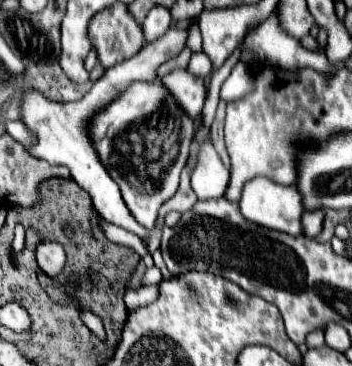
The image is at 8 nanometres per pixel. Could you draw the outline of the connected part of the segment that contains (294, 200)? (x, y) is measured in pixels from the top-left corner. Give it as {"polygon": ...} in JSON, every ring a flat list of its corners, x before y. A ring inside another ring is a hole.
{"polygon":[[255,177,253,181,249,181,245,185,239,207,241,207,243,217,257,225,263,225,263,227,269,227,275,231,283,231,289,235,303,235,301,215,305,213,305,207,303,207,303,197,295,185,281,185,267,177]]}

